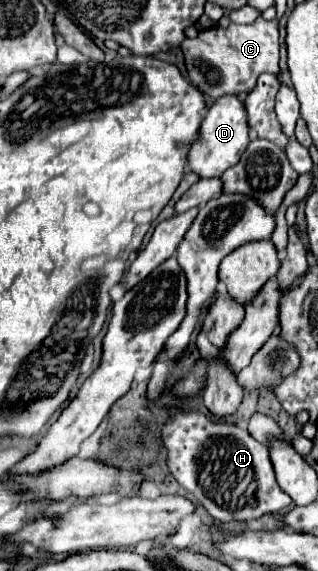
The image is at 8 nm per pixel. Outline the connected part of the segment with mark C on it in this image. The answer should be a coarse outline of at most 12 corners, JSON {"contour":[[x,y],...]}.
{"contour":[[278,20],[200,30],[182,52],[212,100],[278,74]]}

